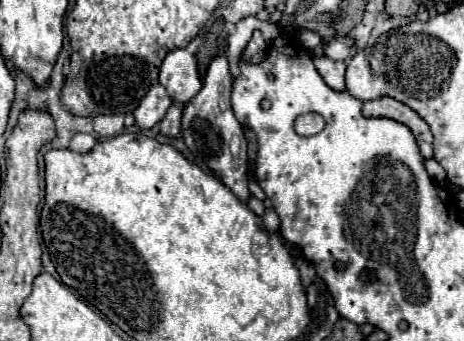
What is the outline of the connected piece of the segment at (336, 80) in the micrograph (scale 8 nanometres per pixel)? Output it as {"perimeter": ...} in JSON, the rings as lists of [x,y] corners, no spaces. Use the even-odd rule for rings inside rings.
{"perimeter":[[[315,57],[313,59],[315,69],[323,77],[323,81],[335,89],[335,91],[345,91],[345,61],[333,61],[329,57]]]}

